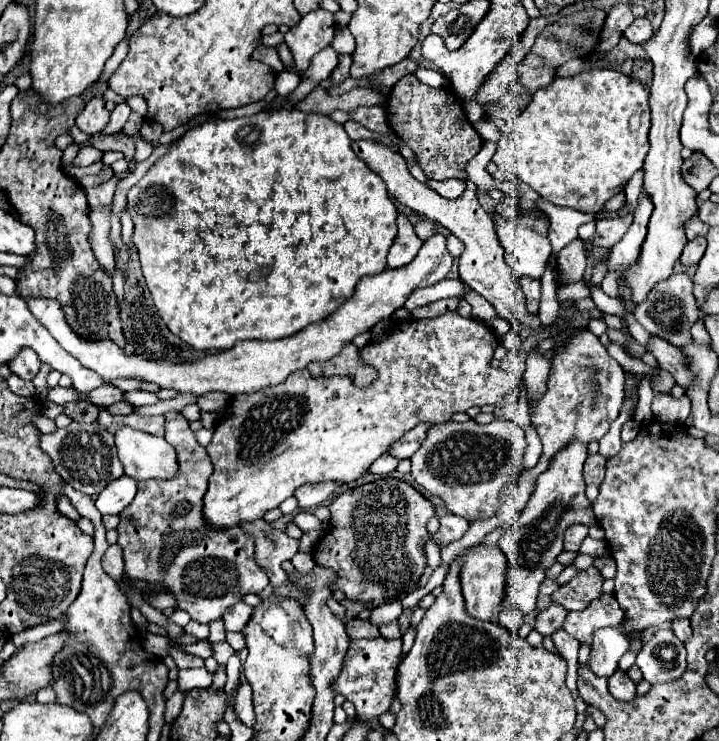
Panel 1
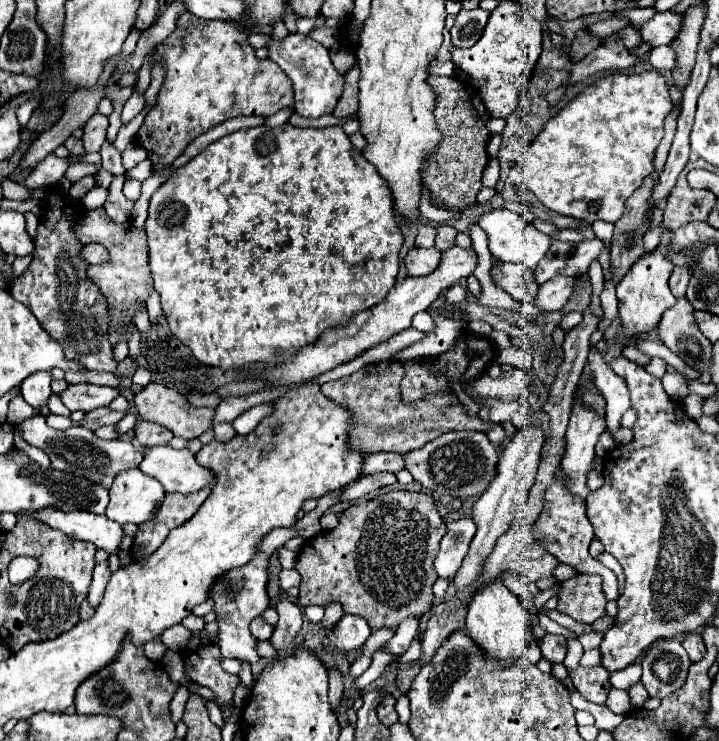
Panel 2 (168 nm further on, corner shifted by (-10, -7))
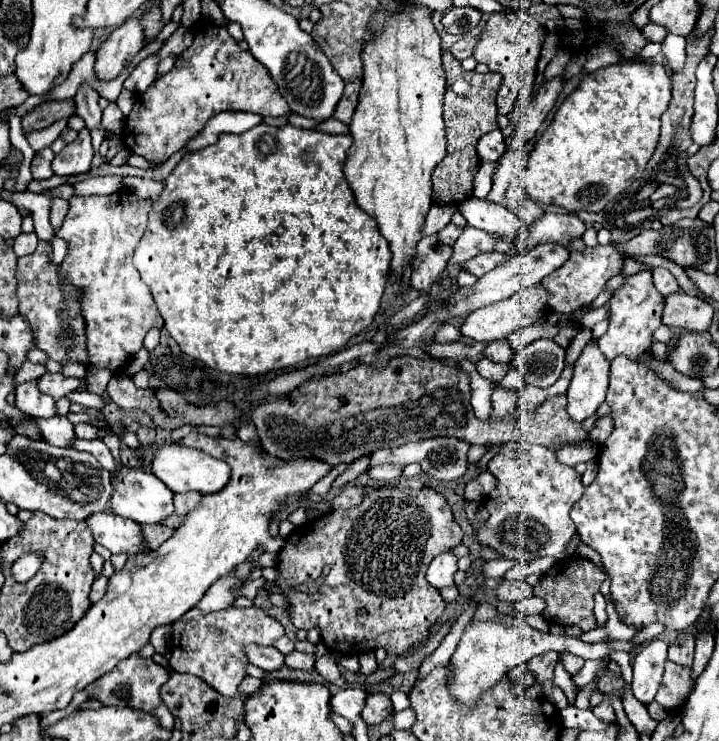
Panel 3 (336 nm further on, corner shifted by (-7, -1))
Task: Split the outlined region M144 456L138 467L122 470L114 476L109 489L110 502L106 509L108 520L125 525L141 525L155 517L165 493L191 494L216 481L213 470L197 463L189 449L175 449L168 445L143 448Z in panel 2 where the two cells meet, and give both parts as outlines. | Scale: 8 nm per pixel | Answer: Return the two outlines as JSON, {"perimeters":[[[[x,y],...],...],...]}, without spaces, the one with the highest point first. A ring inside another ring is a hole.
{"perimeters":[[[[157,445],[143,448],[144,456],[139,469],[159,481],[165,493],[191,494],[216,481],[213,470],[197,463],[195,455],[189,449],[175,449],[168,445]]],[[[134,467],[114,476],[109,495],[108,520],[121,525],[141,525],[155,517],[163,502],[165,489],[155,478]]]]}

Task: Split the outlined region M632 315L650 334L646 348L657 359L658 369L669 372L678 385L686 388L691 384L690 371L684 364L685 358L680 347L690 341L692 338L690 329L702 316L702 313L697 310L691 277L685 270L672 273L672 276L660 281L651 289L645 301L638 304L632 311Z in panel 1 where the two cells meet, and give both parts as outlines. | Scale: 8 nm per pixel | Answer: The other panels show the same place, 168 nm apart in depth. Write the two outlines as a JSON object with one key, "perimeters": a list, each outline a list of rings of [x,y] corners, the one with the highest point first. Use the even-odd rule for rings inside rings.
{"perimeters":[[[[685,270],[672,273],[672,276],[660,281],[651,289],[645,301],[638,304],[632,311],[632,315],[649,332],[650,336],[657,335],[677,348],[683,347],[692,338],[690,329],[702,316],[702,313],[697,310],[691,277]]],[[[657,335],[650,336],[646,348],[657,359],[658,369],[669,372],[682,388],[691,384],[690,371],[684,364],[685,358],[680,348],[669,344],[667,340]]]]}

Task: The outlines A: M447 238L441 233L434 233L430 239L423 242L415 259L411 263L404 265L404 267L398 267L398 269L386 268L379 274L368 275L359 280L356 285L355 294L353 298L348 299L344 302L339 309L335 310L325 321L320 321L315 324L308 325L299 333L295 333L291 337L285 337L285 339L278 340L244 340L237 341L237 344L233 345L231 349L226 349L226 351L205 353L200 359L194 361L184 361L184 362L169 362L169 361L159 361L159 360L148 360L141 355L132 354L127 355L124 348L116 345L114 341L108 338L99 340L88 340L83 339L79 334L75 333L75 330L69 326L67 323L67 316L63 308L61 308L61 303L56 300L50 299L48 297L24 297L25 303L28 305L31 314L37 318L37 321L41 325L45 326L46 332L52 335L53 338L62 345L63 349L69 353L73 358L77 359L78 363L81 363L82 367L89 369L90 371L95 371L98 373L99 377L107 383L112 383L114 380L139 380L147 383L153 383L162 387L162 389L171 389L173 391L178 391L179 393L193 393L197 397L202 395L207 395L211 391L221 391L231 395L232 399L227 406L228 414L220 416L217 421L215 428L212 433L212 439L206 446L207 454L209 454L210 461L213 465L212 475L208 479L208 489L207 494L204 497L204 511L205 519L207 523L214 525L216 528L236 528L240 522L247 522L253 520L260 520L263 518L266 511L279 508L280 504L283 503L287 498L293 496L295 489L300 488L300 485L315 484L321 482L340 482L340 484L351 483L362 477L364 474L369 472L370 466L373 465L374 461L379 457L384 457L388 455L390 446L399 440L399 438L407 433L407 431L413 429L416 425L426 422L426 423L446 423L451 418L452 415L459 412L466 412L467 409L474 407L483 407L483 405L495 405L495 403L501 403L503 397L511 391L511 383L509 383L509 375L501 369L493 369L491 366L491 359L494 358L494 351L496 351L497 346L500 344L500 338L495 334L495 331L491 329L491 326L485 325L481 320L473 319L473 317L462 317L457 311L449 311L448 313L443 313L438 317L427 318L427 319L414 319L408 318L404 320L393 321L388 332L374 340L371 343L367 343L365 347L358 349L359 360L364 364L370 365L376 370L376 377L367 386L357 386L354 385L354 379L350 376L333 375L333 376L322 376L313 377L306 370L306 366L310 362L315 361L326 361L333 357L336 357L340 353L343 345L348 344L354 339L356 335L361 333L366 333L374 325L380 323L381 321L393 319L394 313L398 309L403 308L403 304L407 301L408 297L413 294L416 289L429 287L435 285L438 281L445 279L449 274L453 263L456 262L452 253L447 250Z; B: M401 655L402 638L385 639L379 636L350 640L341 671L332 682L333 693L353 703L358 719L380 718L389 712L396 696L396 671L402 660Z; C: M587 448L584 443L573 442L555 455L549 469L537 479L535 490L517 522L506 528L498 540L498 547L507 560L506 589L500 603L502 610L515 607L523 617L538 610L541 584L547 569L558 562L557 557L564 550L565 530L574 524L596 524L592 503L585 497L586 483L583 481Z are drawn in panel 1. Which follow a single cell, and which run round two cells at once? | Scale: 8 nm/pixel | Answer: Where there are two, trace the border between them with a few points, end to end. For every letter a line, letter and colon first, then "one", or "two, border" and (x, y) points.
A: two, border (305, 368), (294, 370), (276, 384), (265, 386), (254, 392), (245, 392), (232, 396)
B: one
C: one

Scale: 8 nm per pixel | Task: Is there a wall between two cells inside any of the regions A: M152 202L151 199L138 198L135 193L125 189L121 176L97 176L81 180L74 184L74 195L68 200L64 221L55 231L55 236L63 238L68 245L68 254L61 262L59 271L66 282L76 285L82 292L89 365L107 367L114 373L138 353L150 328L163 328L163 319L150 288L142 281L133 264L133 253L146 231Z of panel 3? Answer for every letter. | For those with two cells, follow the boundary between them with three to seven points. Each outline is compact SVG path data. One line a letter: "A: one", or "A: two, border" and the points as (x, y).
A: two, border (123, 188), (109, 194), (74, 195)

